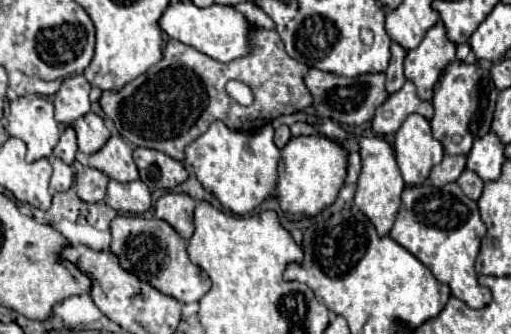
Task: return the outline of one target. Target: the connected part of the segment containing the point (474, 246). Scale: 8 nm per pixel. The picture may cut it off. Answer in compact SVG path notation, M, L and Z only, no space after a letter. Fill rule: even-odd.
M456 183L444 187L408 187L402 193L402 207L390 237L418 257L432 275L450 285L452 295L464 301L472 309L482 309L492 303L492 293L478 283L474 261L480 251L480 241L486 235L486 227L480 219L476 201L468 199Z

